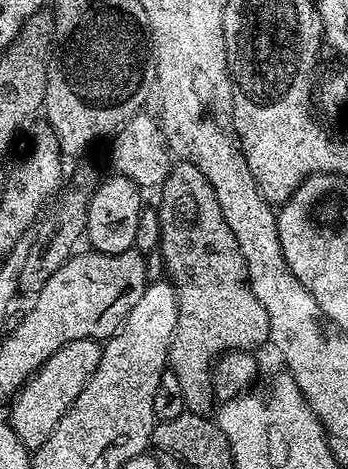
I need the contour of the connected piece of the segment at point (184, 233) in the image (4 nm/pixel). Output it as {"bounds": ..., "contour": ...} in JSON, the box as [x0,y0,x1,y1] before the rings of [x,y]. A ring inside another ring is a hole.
{"bounds":[158,161,270,414],"contour":[[[177,161],[169,169],[164,185],[159,187],[160,203],[160,244],[158,255],[168,269],[167,277],[175,280],[178,308],[178,324],[174,328],[172,343],[168,349],[167,369],[178,378],[182,396],[185,398],[184,409],[189,414],[209,413],[214,395],[212,393],[212,367],[217,358],[230,350],[255,351],[256,346],[268,342],[270,320],[266,316],[266,308],[258,304],[258,296],[248,283],[246,260],[242,260],[242,248],[238,248],[238,240],[234,240],[234,232],[230,232],[230,224],[226,224],[226,216],[222,216],[222,208],[218,208],[218,196],[214,196],[214,188],[194,168],[194,164]]]}

